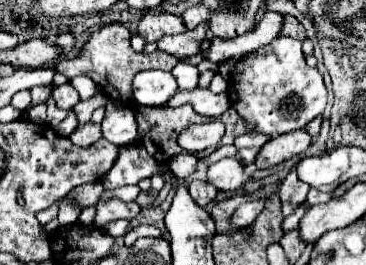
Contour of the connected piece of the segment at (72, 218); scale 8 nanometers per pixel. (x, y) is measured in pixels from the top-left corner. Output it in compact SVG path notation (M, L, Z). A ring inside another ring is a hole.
M61 202L61 206L59 206L59 226L63 228L63 226L67 226L67 224L75 224L77 222L77 216L79 216L79 208L77 206L71 206L71 204L67 204L67 202Z

